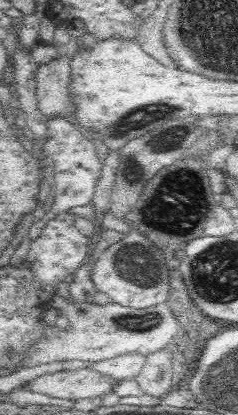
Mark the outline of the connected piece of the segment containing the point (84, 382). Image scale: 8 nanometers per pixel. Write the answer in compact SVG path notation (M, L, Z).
M84 368L74 371L47 373L38 376L29 382L29 391L62 399L92 399L111 390L111 386L105 382L99 382L101 378L93 378L93 370Z

